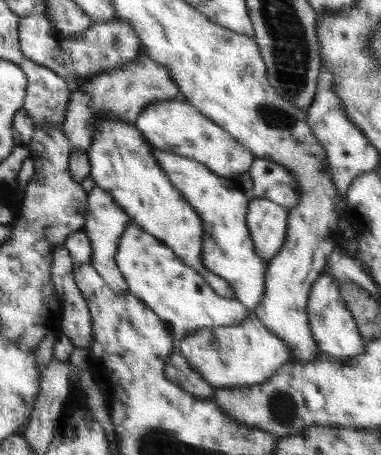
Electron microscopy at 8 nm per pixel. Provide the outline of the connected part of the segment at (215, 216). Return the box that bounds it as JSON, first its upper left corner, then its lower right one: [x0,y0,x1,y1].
[153,146,268,311]

